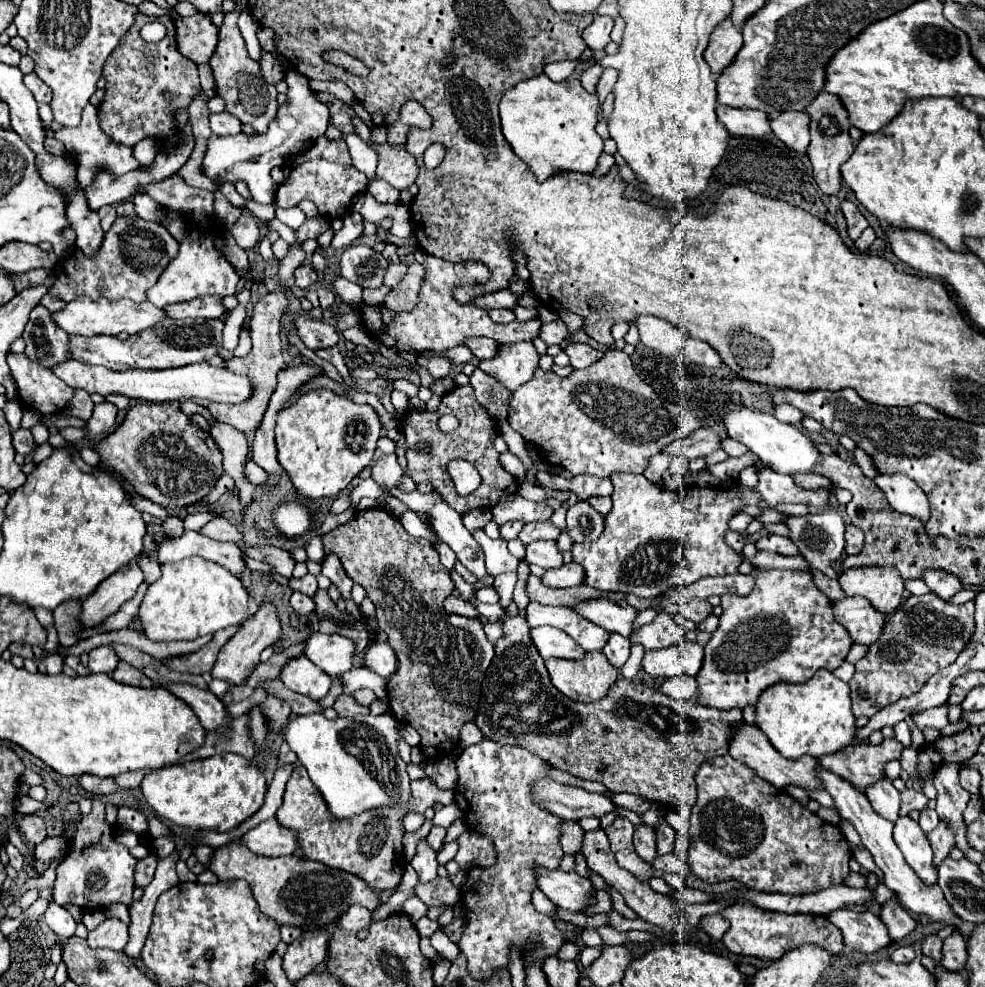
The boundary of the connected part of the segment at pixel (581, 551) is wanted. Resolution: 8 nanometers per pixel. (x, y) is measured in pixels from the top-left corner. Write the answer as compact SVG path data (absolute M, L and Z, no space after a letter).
M769 468L757 472L759 484L755 488L735 482L733 488L691 488L689 492L675 492L659 488L643 474L611 474L615 492L613 510L607 514L605 532L587 544L573 544L573 562L585 570L585 586L605 592L635 594L639 598L657 598L677 586L689 586L707 576L735 574L741 558L727 546L725 534L729 520L747 504L767 502L771 506L795 502L813 510L831 506L829 488L807 490Z

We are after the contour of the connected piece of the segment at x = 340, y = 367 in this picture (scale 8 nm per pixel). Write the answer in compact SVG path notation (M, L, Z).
M333 346L333 348L321 348L321 350L317 350L315 354L317 354L319 358L323 358L323 360L331 362L331 364L337 368L337 372L341 374L341 378L343 378L345 382L351 378L349 368L347 368L347 364L345 364L345 360L343 360L343 354L341 354L339 346Z

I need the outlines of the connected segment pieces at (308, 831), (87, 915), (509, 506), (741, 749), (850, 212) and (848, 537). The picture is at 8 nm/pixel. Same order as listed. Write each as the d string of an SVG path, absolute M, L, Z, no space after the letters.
M297 764L287 782L283 804L277 810L275 818L283 828L295 832L299 850L303 852L307 860L323 862L329 868L351 872L363 878L371 888L393 890L401 884L401 876L403 876L403 844L401 844L403 828L399 822L401 816L405 816L405 812L427 810L429 806L437 802L443 806L453 802L453 790L439 788L429 776L421 780L413 780L411 790L413 790L413 802L407 806L377 808L343 822L329 816L329 810L321 792L317 792L315 784L309 780L309 774L305 772L305 768Z
M102 910L97 911L85 911L82 917L82 922L90 932L95 929L103 920L105 920L105 914Z
M511 494L507 498L501 500L501 504L497 504L493 510L493 520L501 526L509 520L519 520L523 524L527 522L549 522L553 514L553 510L543 503L529 502L519 494Z
M745 724L745 726L741 726L739 732L735 732L735 736L733 736L731 744L729 744L729 754L735 760L739 760L739 762L747 764L749 768L753 768L757 776L771 782L775 788L785 788L785 786L793 784L793 786L801 786L801 788L807 788L807 790L825 790L819 776L817 776L817 766L819 764L817 764L817 760L813 760L813 756L801 756L797 760L785 760L769 744L767 736L763 736L763 732L759 728L755 728L755 726Z
M845 200L845 202L841 204L841 210L843 210L845 220L847 220L849 238L851 238L851 240L857 240L857 238L861 236L861 232L869 226L867 218L861 214L861 210L857 208L857 204L855 204L855 202L849 202L849 200Z
M847 526L845 532L845 550L847 554L857 554L865 546L865 534L857 526Z

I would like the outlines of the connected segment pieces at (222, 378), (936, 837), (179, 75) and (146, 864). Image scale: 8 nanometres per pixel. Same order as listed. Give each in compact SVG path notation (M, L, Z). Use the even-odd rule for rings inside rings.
M65 360L65 364L55 364L51 368L65 384L71 388L87 390L89 394L97 392L101 396L107 394L123 394L135 400L145 402L165 402L165 400L215 400L215 402L227 402L237 404L249 398L251 394L251 382L245 376L237 376L229 372L227 368L215 368L209 364L189 364L181 368L169 368L169 370L135 370L127 368L125 372L109 372L109 368L101 366L87 366L77 360Z
M941 822L933 832L927 834L929 842L931 842L931 848L933 848L933 864L941 864L941 860L949 858L949 852L953 850L955 846L955 838L953 838L953 832L947 828L945 822Z
M139 14L135 24L131 26L131 30L123 36L119 46L113 50L113 54L105 62L103 76L107 78L107 86L105 86L107 92L105 92L105 100L99 106L99 122L101 122L103 132L109 138L113 138L115 142L125 144L125 146L135 146L139 140L145 140L145 138L155 140L159 144L159 148L175 148L177 146L179 128L175 122L175 114L177 114L177 110L189 108L193 96L197 96L197 92L201 92L201 82L199 82L199 74L197 74L197 64L193 64L189 58L185 58L177 50L175 22L169 16L143 16L143 14ZM153 20L159 20L167 26L167 36L157 44L145 42L139 34L143 24L153 22Z
M155 854L139 860L139 862L137 862L137 872L135 872L135 876L137 876L137 882L135 882L135 884L145 888L145 886L153 880L155 868L157 868L157 856L155 856Z

